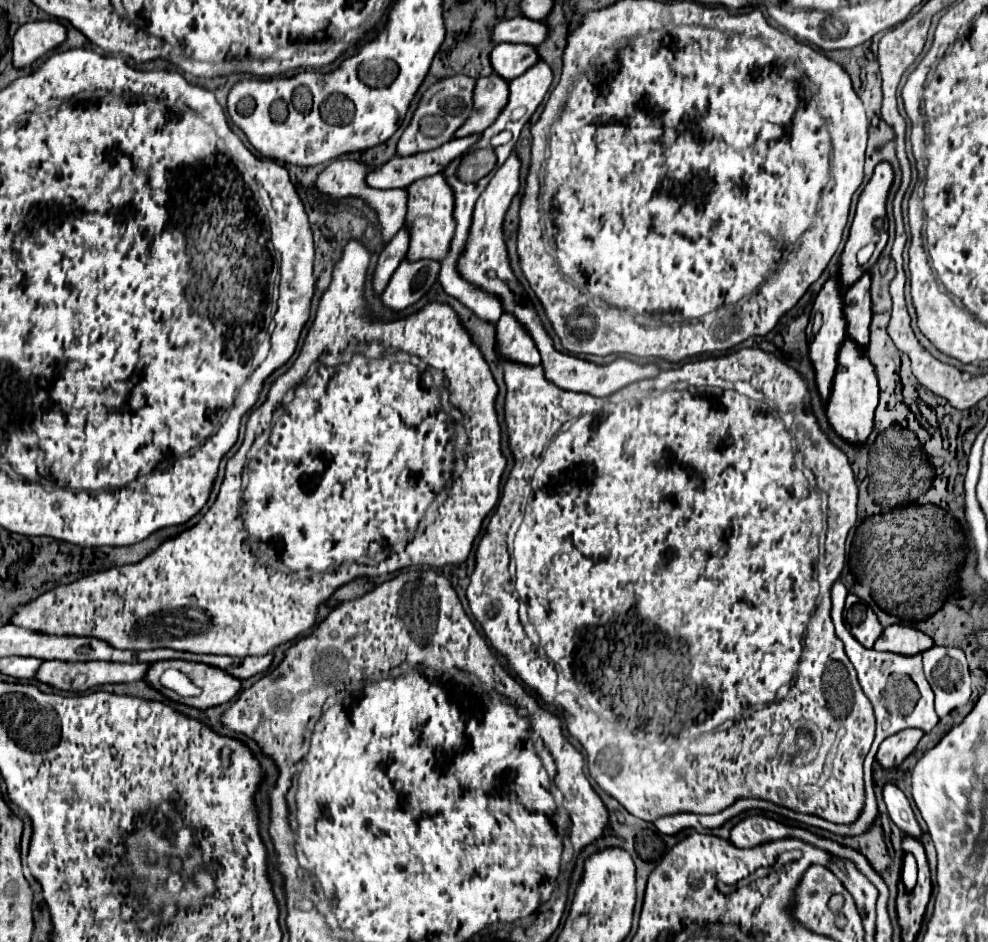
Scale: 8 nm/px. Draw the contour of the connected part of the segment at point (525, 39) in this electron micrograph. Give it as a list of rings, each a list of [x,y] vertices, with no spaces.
[[[516,16],[496,24],[496,44],[518,42],[518,44],[542,44],[550,34],[550,26],[544,20],[530,20],[526,16]]]

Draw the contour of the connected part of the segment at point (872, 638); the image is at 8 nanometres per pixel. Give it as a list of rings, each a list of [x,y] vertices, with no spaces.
[[[868,608],[868,610],[866,610],[864,620],[862,620],[860,624],[848,624],[848,630],[854,634],[854,638],[856,638],[856,640],[860,640],[860,644],[862,644],[862,646],[872,648],[872,646],[874,646],[874,642],[878,640],[878,636],[882,634],[884,626],[882,626],[882,622],[878,620],[876,612]]]

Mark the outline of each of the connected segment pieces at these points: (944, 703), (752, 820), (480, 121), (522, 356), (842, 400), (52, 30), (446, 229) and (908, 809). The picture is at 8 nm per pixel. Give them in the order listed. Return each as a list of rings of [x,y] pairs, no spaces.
[[[932,646],[924,654],[924,674],[936,694],[936,712],[940,718],[954,708],[970,702],[972,682],[966,654],[960,648]]]
[[[754,814],[754,816],[744,818],[742,822],[738,822],[732,828],[730,840],[738,848],[752,848],[752,846],[764,844],[768,840],[780,840],[784,836],[802,838],[802,834],[806,834],[806,828],[790,826],[790,824],[778,822],[774,818],[768,818],[768,816],[762,816],[762,814]]]
[[[492,74],[488,78],[476,80],[476,108],[472,110],[472,116],[468,118],[468,124],[456,132],[456,136],[468,136],[474,132],[486,130],[506,108],[508,96],[510,96],[510,84],[508,80],[500,78],[498,74]]]
[[[504,312],[496,324],[496,338],[500,340],[500,348],[504,348],[504,356],[512,356],[512,360],[524,360],[524,364],[540,364],[536,344],[516,316]]]
[[[846,336],[838,352],[838,366],[832,380],[832,392],[830,392],[828,410],[826,410],[828,420],[832,428],[836,430],[836,434],[848,442],[862,444],[868,438],[874,424],[874,410],[878,406],[878,394],[880,394],[880,388],[878,388],[878,376],[876,376],[874,364],[870,362],[866,350]]]
[[[36,20],[18,28],[12,38],[14,66],[32,66],[38,58],[52,52],[66,40],[66,28],[56,20]]]
[[[440,172],[440,174],[428,176],[424,180],[418,180],[416,184],[410,184],[408,194],[410,196],[408,196],[406,224],[412,228],[412,244],[410,244],[406,256],[410,260],[420,260],[420,258],[444,260],[446,254],[450,252],[450,242],[456,232],[454,188],[448,184],[446,176]]]
[[[886,782],[884,784],[884,802],[888,806],[888,814],[892,818],[892,822],[906,834],[920,838],[920,826],[914,818],[912,806],[906,798],[906,794],[894,784],[894,782]]]

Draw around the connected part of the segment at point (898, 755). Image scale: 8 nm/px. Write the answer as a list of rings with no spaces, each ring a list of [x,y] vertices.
[[[900,730],[894,736],[888,736],[876,754],[876,760],[884,766],[884,768],[894,768],[898,766],[908,754],[914,752],[916,744],[920,742],[920,738],[924,736],[924,732],[920,730]]]

